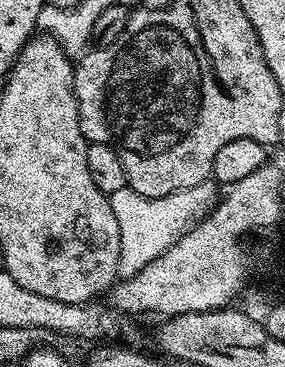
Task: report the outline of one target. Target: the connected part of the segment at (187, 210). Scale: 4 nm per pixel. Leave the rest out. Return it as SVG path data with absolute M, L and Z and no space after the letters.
M209 179L198 183L198 187L183 189L161 197L138 195L138 191L127 188L114 191L108 197L114 216L118 219L118 230L121 236L121 257L119 276L127 279L135 277L147 265L152 265L167 251L186 231L190 231L199 221L211 214L218 200L218 185Z

